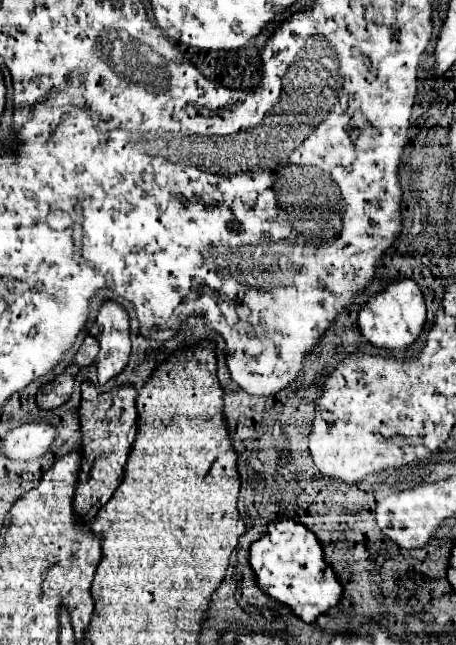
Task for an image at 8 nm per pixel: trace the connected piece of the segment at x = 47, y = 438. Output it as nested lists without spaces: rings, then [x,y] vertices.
[[[44,421],[22,423],[14,427],[2,441],[2,451],[6,457],[16,461],[30,461],[42,457],[56,437],[56,427]]]

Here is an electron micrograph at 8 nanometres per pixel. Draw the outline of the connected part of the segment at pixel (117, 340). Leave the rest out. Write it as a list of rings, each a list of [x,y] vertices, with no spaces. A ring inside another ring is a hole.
[[[106,301],[90,327],[90,335],[98,339],[100,353],[96,357],[98,383],[104,385],[116,377],[130,357],[130,325],[128,313],[120,303]]]

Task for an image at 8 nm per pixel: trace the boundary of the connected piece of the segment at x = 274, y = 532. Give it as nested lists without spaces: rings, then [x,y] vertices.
[[[292,519],[268,523],[268,531],[250,545],[248,563],[256,575],[260,591],[276,603],[286,605],[304,623],[314,623],[320,613],[328,611],[342,599],[342,585],[324,561],[320,541],[310,529]]]

